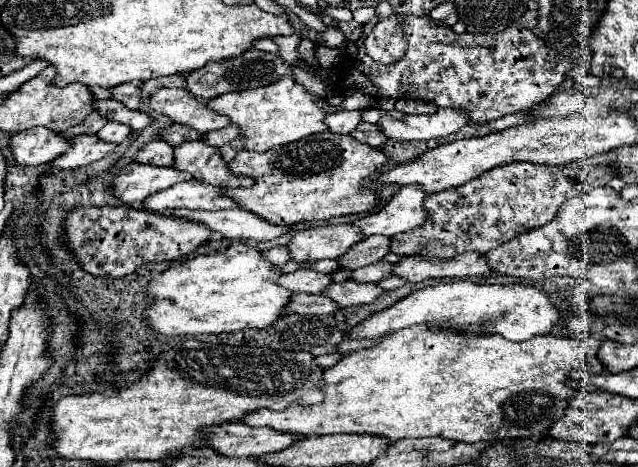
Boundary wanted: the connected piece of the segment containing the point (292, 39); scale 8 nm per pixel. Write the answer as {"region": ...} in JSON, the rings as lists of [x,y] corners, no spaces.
{"region":[[[279,36],[279,38],[275,38],[275,42],[279,46],[279,56],[285,58],[291,66],[295,66],[295,60],[299,58],[297,46],[299,46],[301,38],[299,36]]]}

